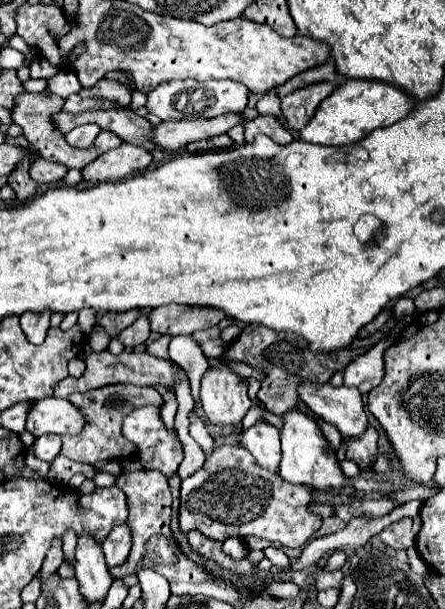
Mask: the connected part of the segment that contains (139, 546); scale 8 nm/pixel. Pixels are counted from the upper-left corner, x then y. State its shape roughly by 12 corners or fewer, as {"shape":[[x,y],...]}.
{"shape":[[161,470],[117,476],[131,506],[133,548],[113,578],[137,574],[151,534],[173,536],[171,490]]}

